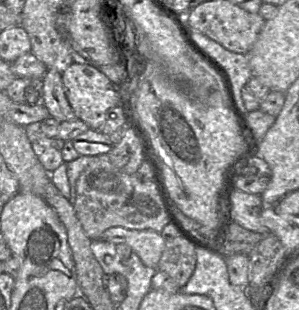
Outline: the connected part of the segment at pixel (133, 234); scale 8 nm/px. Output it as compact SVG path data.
M119 226L105 230L100 239L128 245L145 266L154 269L158 268L166 242L160 233L153 230L131 230Z

